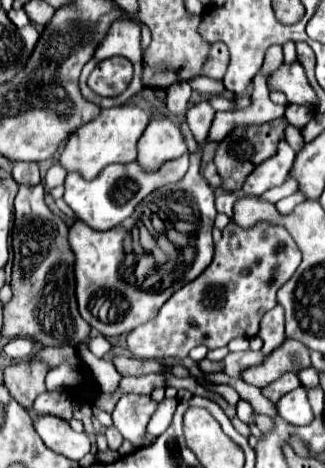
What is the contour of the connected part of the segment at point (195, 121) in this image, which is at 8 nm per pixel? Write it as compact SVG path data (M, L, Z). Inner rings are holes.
M199 101L187 111L187 123L189 123L189 127L199 143L207 139L213 115L215 115L215 111L207 101Z

